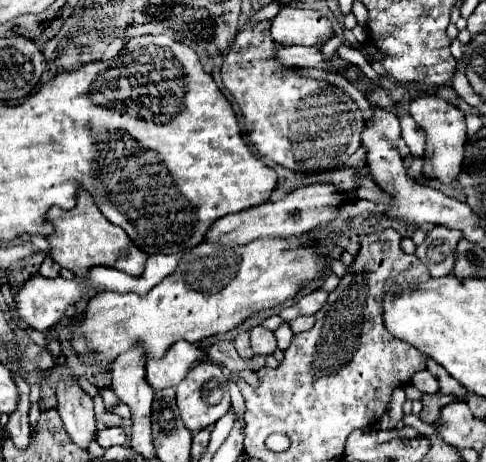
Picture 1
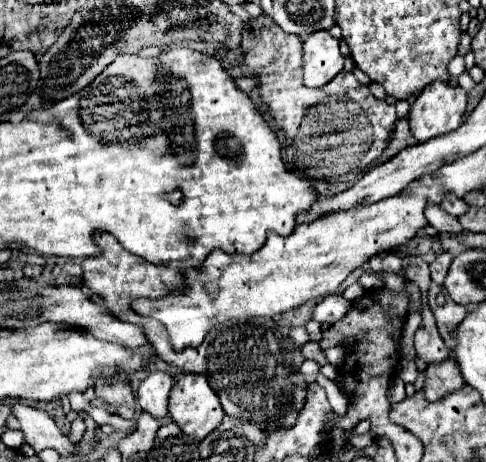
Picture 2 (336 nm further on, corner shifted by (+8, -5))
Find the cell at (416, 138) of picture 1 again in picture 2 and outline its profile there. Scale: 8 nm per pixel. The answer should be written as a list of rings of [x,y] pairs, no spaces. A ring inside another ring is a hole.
[[[448,194],[448,196],[442,198],[442,208],[444,208],[448,214],[452,214],[452,216],[460,216],[468,206],[466,206],[466,202],[462,202],[458,196]]]

